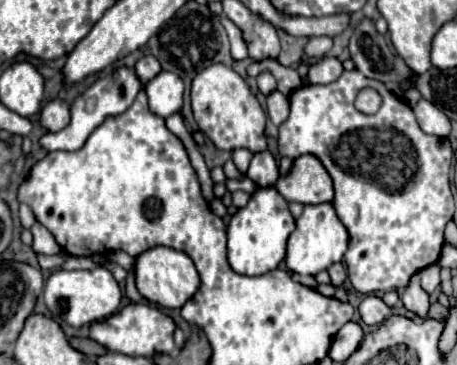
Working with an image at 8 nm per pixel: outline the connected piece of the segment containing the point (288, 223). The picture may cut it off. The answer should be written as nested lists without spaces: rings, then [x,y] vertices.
[[[259,151],[251,159],[247,177],[259,185],[251,201],[239,209],[227,225],[227,257],[229,265],[239,275],[263,275],[279,267],[285,259],[287,237],[295,229],[295,219],[287,209],[287,201],[275,191],[275,181],[279,179],[277,163],[269,151]]]

